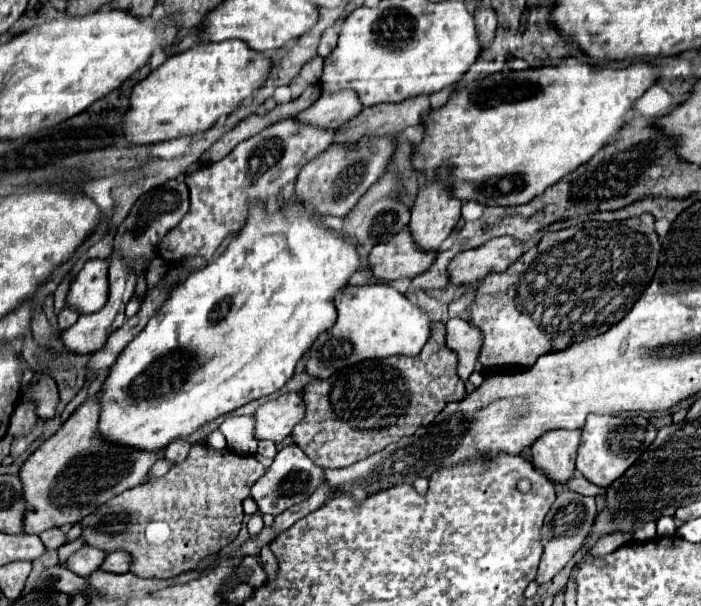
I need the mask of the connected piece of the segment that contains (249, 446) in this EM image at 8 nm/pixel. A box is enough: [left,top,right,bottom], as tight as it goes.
[221,415,257,455]

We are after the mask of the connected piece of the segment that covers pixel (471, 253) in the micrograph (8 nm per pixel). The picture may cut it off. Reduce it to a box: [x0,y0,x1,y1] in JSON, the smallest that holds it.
[449,237,523,285]

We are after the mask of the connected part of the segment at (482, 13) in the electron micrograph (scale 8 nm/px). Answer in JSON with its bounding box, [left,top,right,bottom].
[475,5,497,49]

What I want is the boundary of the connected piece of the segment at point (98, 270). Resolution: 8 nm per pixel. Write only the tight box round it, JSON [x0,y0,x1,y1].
[67,259,109,313]

